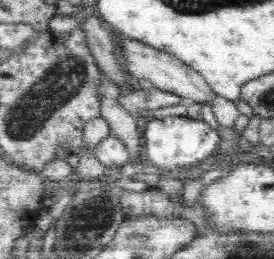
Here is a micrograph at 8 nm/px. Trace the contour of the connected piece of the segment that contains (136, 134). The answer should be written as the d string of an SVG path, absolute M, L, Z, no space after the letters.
M101 70L100 102L101 116L111 127L110 134L120 140L131 154L131 160L139 160L141 150L141 133L137 127L135 116L129 114L119 103L118 96L122 93L121 86L114 84Z

